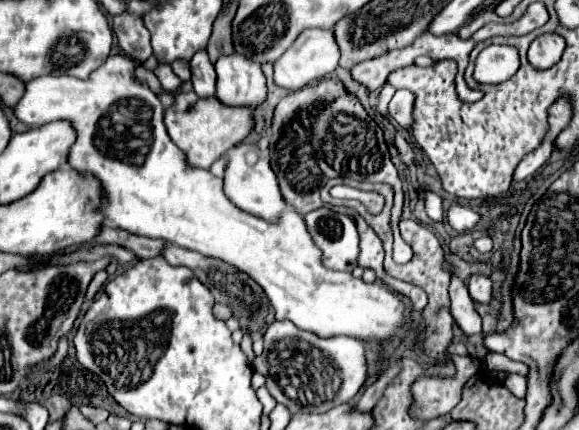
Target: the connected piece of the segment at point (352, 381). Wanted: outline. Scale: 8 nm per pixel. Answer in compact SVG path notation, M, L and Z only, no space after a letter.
M290 320L272 322L264 334L264 352L256 356L254 370L264 374L268 392L292 414L326 412L350 402L368 376L364 344L352 336L318 338L292 326Z

